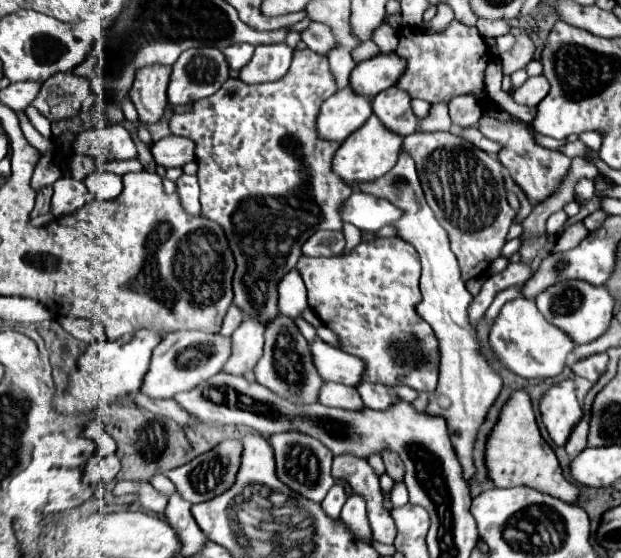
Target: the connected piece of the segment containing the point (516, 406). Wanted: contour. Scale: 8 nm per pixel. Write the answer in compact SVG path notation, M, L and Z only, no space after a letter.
M525 390L513 392L501 410L501 418L497 426L493 428L489 442L487 442L487 468L489 468L489 478L495 482L497 488L529 486L543 494L559 498L567 504L577 504L579 488L563 476L563 470L559 466L555 452L543 440L537 428L531 398Z

